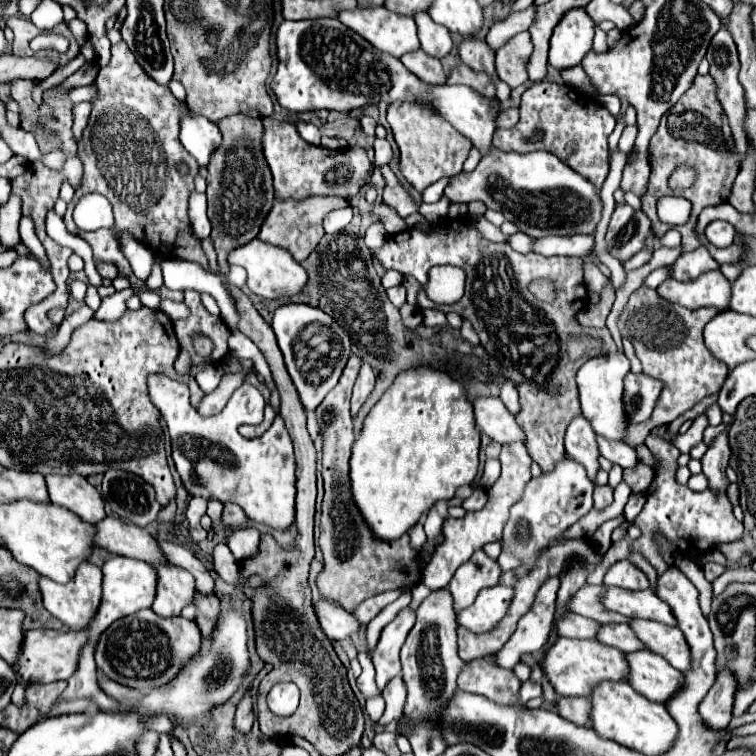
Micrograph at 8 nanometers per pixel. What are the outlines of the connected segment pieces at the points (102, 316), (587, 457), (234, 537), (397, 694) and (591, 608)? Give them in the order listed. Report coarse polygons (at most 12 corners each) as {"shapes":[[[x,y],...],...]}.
{"shapes":[[[133,289],[105,297],[95,311],[99,321],[117,321],[127,311]],[[583,415],[571,419],[565,451],[587,469],[599,471],[595,431]],[[255,527],[231,531],[225,545],[237,561],[259,553],[261,533]],[[401,677],[391,679],[383,691],[387,707],[381,727],[401,719],[407,689]],[[583,585],[567,609],[599,623],[627,623],[599,603],[601,587]]]}

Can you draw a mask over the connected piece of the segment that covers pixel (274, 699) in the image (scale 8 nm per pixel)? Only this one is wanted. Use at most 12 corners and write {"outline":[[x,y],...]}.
{"outline":[[281,683],[267,695],[276,715],[291,715],[299,705],[295,683]]}

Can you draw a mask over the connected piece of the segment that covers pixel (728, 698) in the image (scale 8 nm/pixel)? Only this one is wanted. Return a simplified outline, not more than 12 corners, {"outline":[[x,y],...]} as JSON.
{"outline":[[727,671],[699,705],[711,731],[727,729],[731,721],[735,681]]}

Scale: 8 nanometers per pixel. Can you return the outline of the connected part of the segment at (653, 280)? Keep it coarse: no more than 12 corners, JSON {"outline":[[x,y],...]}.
{"outline":[[669,267],[655,269],[645,277],[645,287],[659,287],[669,277]]}

